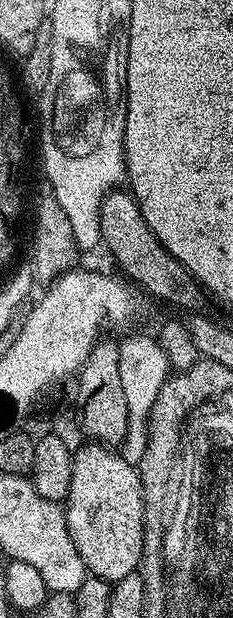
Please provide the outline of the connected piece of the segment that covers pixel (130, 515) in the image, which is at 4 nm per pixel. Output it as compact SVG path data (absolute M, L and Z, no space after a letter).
M85 443L81 450L73 453L71 487L64 499L63 508L67 527L86 570L92 576L101 577L110 583L123 579L123 575L138 572L143 555L143 518L145 500L141 494L141 476L131 463L121 458L120 452L100 443Z

